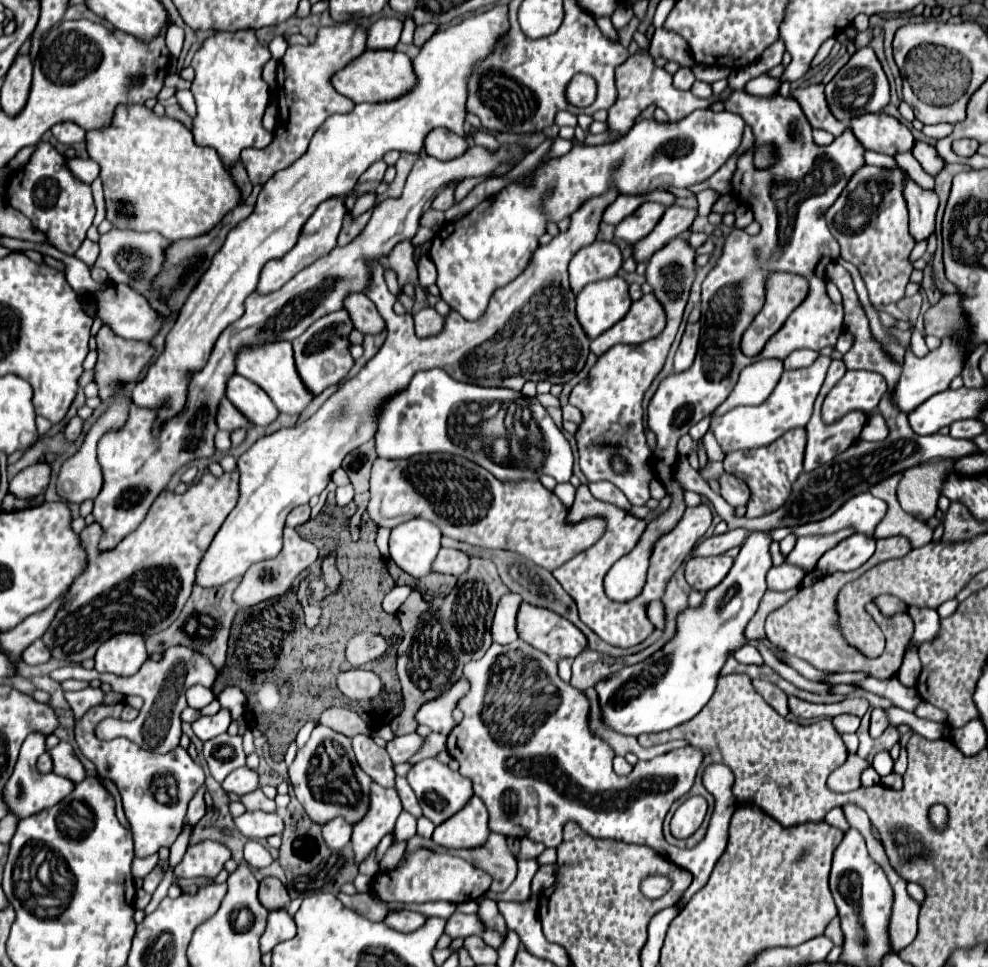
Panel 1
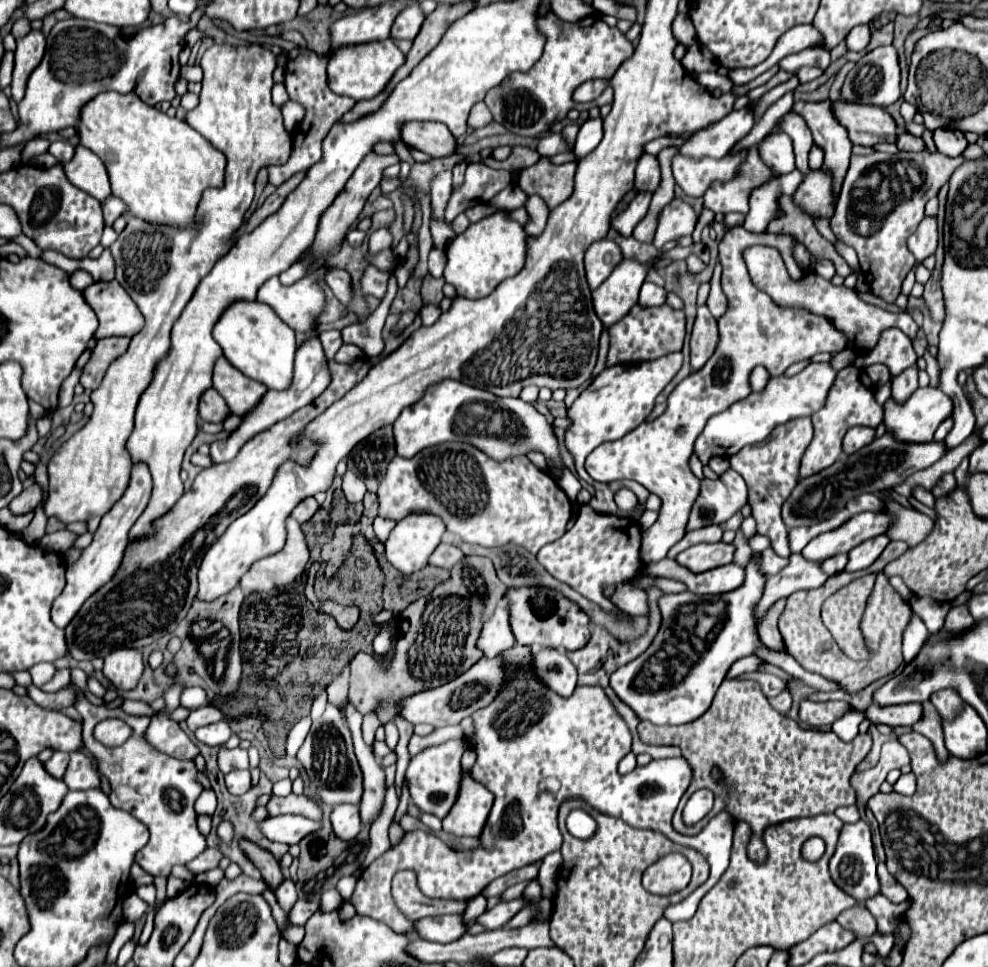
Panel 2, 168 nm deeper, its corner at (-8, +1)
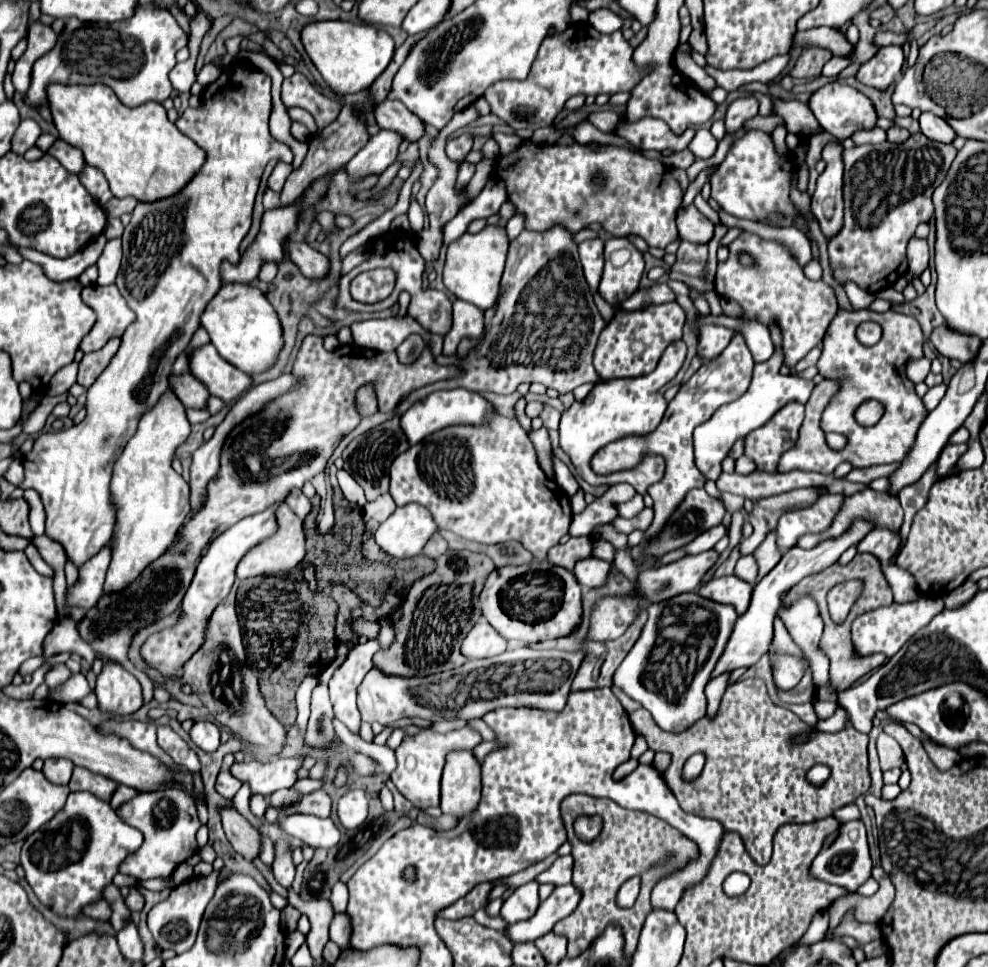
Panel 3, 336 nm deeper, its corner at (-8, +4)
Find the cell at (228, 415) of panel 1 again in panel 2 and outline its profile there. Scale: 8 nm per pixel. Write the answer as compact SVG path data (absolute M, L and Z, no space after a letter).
M208 389L200 399L200 419L206 423L220 423L230 415L230 407L216 389Z

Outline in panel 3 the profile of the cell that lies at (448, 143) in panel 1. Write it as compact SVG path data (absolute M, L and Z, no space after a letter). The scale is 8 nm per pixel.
M398 100L378 102L378 106L374 106L374 118L380 128L396 130L410 142L416 142L418 138L424 136L422 120L410 114L410 110L406 110L406 106L402 106L402 102Z

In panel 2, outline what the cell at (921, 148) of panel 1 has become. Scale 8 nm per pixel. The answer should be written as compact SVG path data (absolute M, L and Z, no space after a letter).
M900 133L896 145L900 151L914 151L914 153L926 149L926 143L922 141L922 137L916 137L912 133Z

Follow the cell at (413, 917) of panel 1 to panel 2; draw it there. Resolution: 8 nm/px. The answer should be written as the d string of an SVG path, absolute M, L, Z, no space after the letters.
M442 915L442 917L424 917L414 921L414 931L418 937L436 943L456 941L466 933L466 925L460 915Z

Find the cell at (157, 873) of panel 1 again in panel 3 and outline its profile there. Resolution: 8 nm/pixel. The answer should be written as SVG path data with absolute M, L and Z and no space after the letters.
M132 888L132 890L130 890L130 894L126 896L126 900L124 900L124 902L126 902L126 906L128 906L128 910L130 910L130 912L140 912L140 910L142 910L142 906L144 906L144 898L140 896L140 892L138 892L136 888Z

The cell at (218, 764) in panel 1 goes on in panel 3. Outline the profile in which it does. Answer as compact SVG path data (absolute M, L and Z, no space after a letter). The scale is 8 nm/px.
M306 756L294 758L276 758L272 762L254 762L244 760L242 764L234 764L230 768L232 776L236 776L242 784L252 784L252 794L270 796L280 788L290 788L298 780L298 770L302 768L302 760Z

